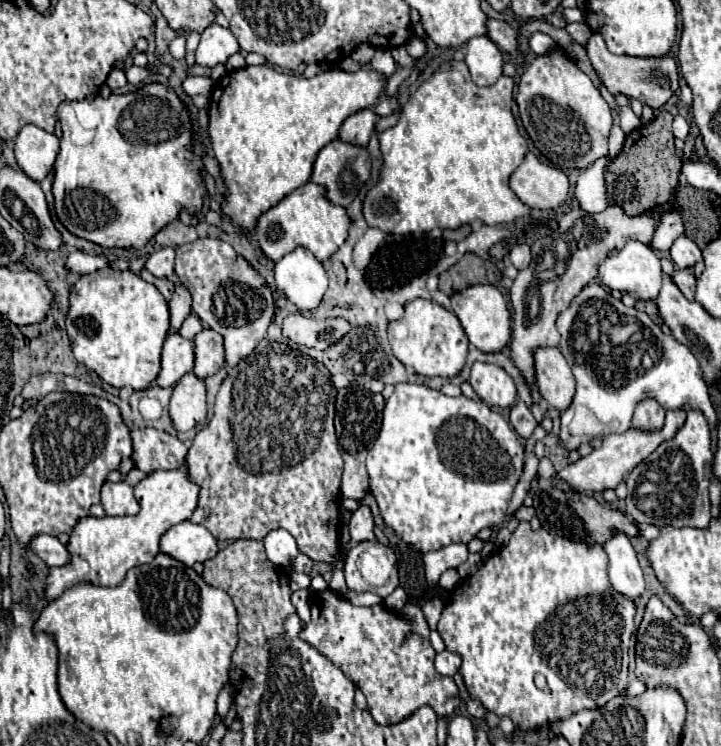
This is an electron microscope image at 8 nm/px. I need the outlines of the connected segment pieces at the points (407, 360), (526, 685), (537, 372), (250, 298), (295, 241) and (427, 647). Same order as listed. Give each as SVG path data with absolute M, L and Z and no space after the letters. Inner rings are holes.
M426 299L410 301L406 305L404 317L388 325L388 339L392 345L394 357L402 361L406 367L410 367L414 373L420 373L426 377L452 379L466 365L468 337L458 317L452 311L432 301L426 301Z
M520 521L518 529L510 537L510 543L500 547L492 557L488 557L484 561L484 565L478 569L478 573L468 577L468 581L464 581L454 591L452 603L444 609L444 613L440 617L438 633L442 635L446 649L454 649L458 655L462 655L460 673L464 677L464 683L466 683L470 695L480 699L488 711L494 711L500 717L510 717L516 725L522 725L522 729L532 729L532 727L542 725L550 719L568 719L570 715L574 715L582 709L600 709L610 699L614 699L616 695L620 695L626 689L626 685L628 685L628 643L630 643L630 635L634 631L634 613L636 613L634 601L616 593L608 581L608 555L604 553L602 545L586 545L580 541L570 541L566 537L554 537L544 529L532 531L530 523ZM536 673L542 673L546 677L546 683L548 683L546 691L536 687L536 683L534 683Z
M558 347L534 349L534 379L540 397L562 411L574 397L574 375Z
M212 237L196 239L176 249L176 275L190 287L192 311L224 337L226 365L238 365L266 337L266 329L276 313L266 279L228 243Z
M310 181L268 209L260 217L254 235L264 255L272 261L282 259L286 253L290 253L290 249L296 249L298 245L306 245L306 249L310 249L320 261L326 261L346 241L348 227L350 217L346 209L326 199L326 187Z
M326 589L310 599L312 621L302 625L302 637L338 665L344 675L362 689L372 719L392 725L406 719L420 705L430 705L440 717L450 717L460 703L458 687L452 677L440 675L434 667L432 643L412 631L402 613L386 605L356 607L338 593Z

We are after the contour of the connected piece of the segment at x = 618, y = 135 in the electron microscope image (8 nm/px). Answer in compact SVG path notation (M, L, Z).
M614 124L611 128L608 138L609 155L614 158L624 145L626 134L623 132L619 124Z

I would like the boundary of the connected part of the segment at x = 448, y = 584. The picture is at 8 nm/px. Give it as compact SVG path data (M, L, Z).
M448 569L446 573L442 573L442 577L438 581L438 587L440 589L446 589L446 591L452 591L454 587L458 587L458 583L460 583L458 571L456 569Z

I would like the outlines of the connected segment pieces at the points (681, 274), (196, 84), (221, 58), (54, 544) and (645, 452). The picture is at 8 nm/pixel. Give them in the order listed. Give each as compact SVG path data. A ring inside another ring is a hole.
M682 269L682 271L676 271L672 275L672 279L678 285L678 289L684 293L684 297L692 301L694 299L694 291L696 291L696 277L694 277L694 273L690 269Z
M188 77L182 83L182 89L188 95L210 95L212 91L212 79L210 77Z
M218 23L210 25L206 33L200 35L200 45L196 49L196 63L204 67L216 67L226 65L232 55L240 53L240 45L236 37L230 33L230 29L220 27Z
M38 535L38 537L34 537L30 549L32 549L40 559L44 559L50 567L64 567L64 565L70 563L70 553L68 553L68 549L66 549L56 537Z
M684 407L674 409L674 411L666 411L664 427L660 427L658 431L642 431L642 429L630 427L626 433L604 437L604 443L598 449L594 449L590 455L582 457L580 461L572 463L570 467L566 467L560 473L560 481L558 481L556 487L560 487L560 489L574 489L574 491L590 491L590 493L604 491L604 489L614 489L618 483L626 481L630 471L638 463L642 463L650 453L654 453L660 443L670 441L678 433L678 429L686 421L686 413L688 411Z

